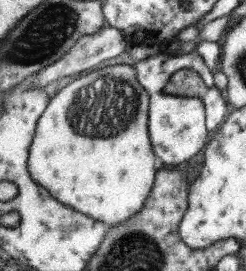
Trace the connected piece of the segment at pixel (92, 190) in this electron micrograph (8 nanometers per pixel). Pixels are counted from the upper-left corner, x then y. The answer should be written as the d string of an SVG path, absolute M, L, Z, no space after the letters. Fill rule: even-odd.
M116 65L113 67L104 67L98 71L91 71L81 78L76 77L74 81L68 83L62 89L58 90L54 97L50 99L46 110L42 112L40 119L38 120L33 142L29 147L28 155L28 172L33 181L44 186L52 197L56 198L60 203L78 210L80 213L88 215L96 221L105 223L107 226L115 226L119 223L125 222L128 217L132 217L134 213L138 213L144 207L144 203L150 195L152 186L154 185L155 176L159 168L159 162L154 155L153 147L149 138L148 131L148 112L149 112L149 95L146 93L146 89L138 83L136 79L135 70L130 65Z

